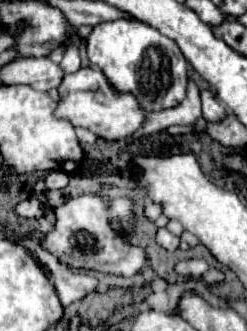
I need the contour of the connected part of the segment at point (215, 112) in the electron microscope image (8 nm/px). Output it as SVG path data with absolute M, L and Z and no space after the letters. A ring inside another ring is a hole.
M209 90L201 92L201 100L203 100L203 118L209 122L219 122L227 116L225 106L219 102L219 98L215 98Z

